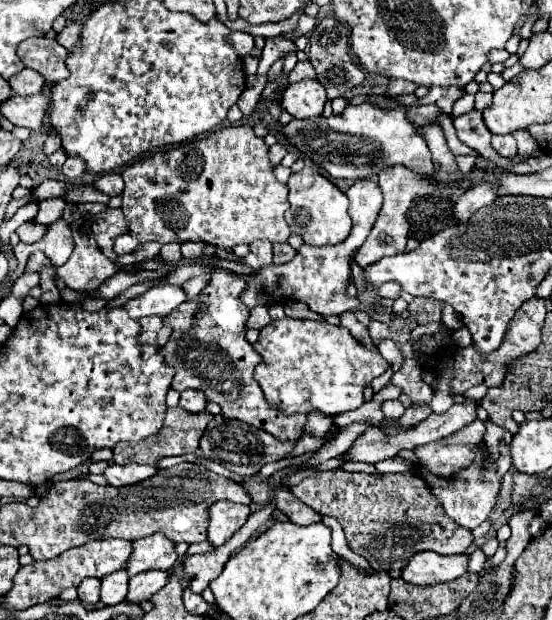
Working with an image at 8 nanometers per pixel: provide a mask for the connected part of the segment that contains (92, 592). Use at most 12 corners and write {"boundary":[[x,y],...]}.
{"boundary":[[86,578],[78,586],[78,598],[88,604],[100,600],[100,580]]}

